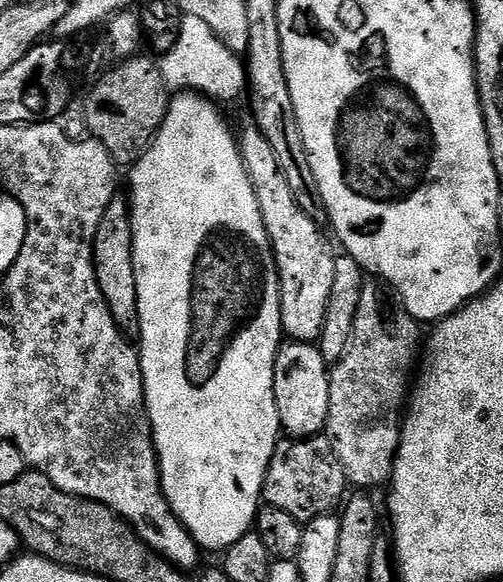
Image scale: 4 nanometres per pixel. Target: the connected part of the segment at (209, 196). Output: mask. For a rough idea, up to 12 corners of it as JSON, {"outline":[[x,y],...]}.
{"outline":[[178,93],[130,171],[146,415],[203,552],[282,426],[239,140]]}

